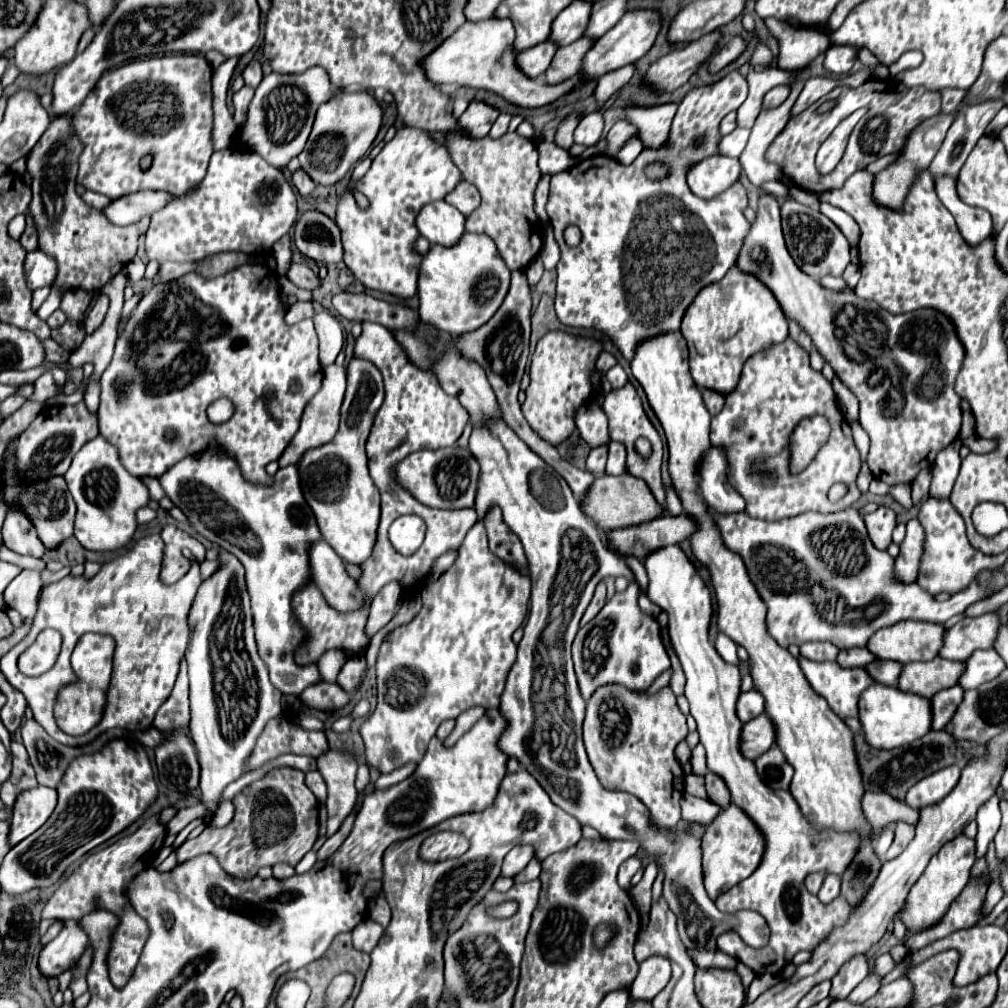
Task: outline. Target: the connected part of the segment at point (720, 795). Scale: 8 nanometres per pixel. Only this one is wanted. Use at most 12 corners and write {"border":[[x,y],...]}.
{"border":[[706,774],[706,790],[722,808],[730,802],[726,782],[718,774]]}

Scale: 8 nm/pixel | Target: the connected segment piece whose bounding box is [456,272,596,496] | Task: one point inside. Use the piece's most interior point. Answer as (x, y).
(500, 346)

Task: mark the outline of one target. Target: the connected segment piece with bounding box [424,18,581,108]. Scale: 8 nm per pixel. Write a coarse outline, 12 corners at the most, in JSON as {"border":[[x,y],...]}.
{"border":[[510,18],[466,22],[426,60],[436,86],[458,82],[534,108],[580,84],[528,78]]}

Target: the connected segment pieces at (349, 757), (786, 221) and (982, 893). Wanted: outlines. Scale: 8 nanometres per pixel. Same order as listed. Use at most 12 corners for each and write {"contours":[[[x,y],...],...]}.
{"contours":[[[326,752],[318,772],[328,786],[328,836],[356,802],[356,756]],[[786,200],[790,256],[812,278],[842,276],[846,236],[822,212]],[[980,878],[952,902],[934,928],[910,936],[920,950],[956,930],[978,926],[988,886]]]}

